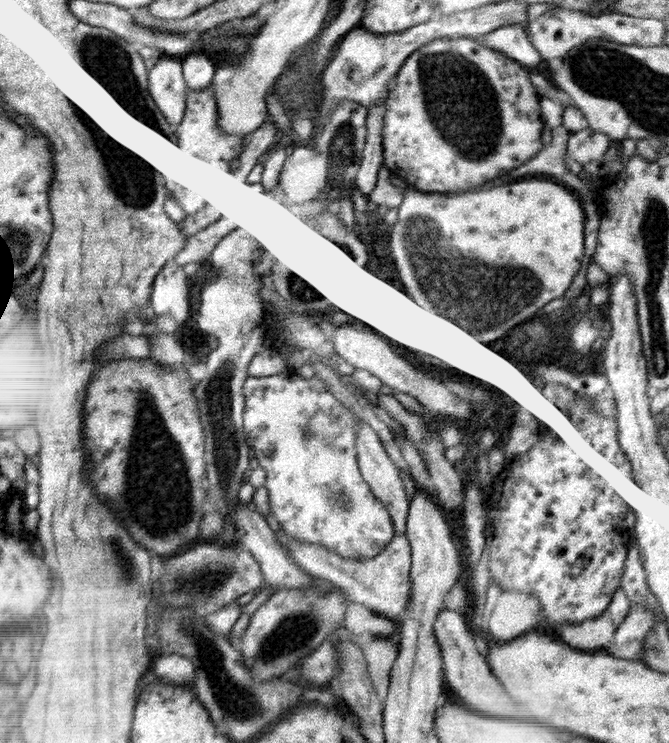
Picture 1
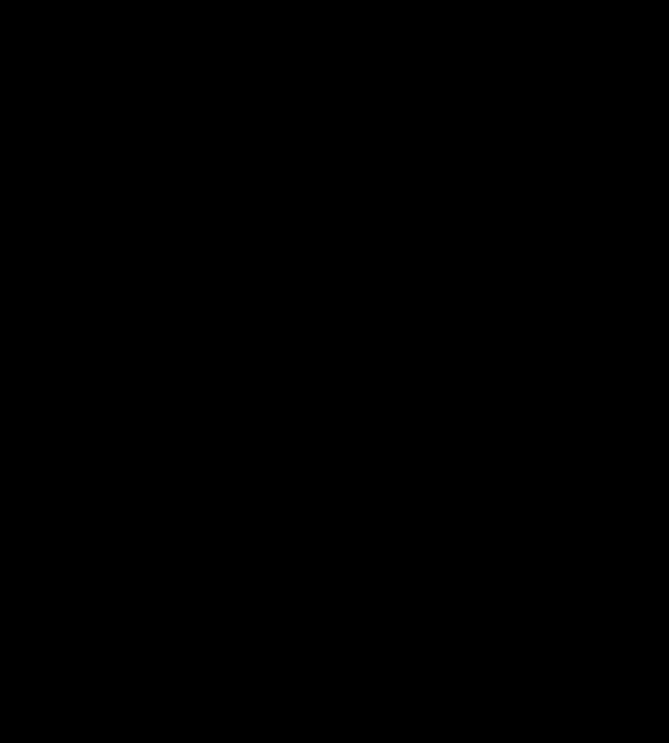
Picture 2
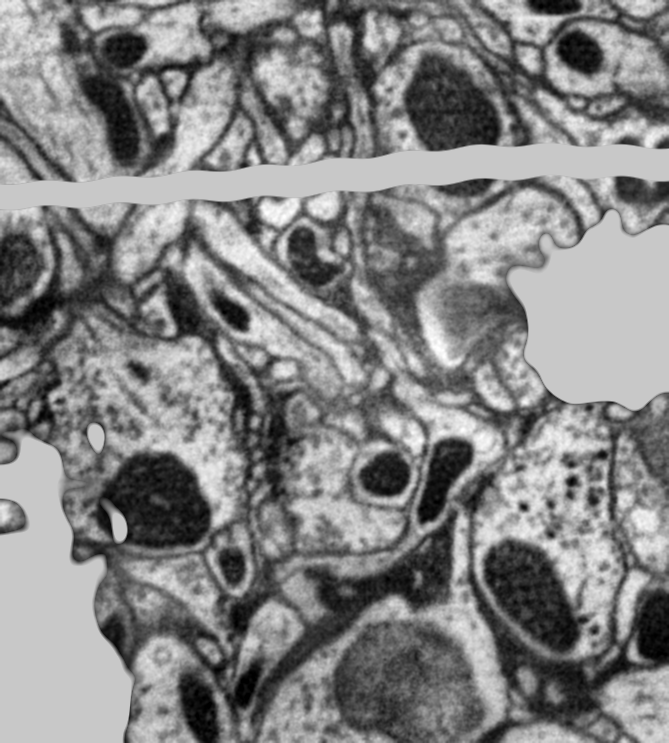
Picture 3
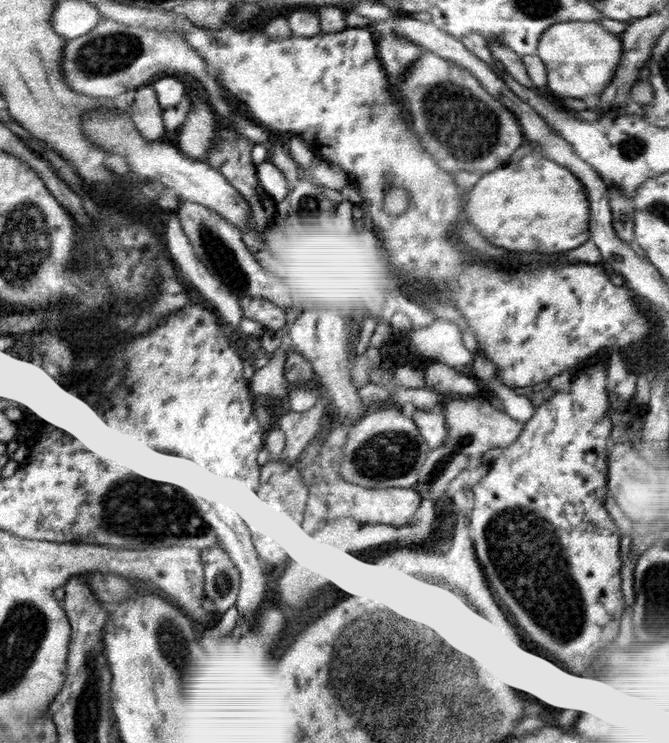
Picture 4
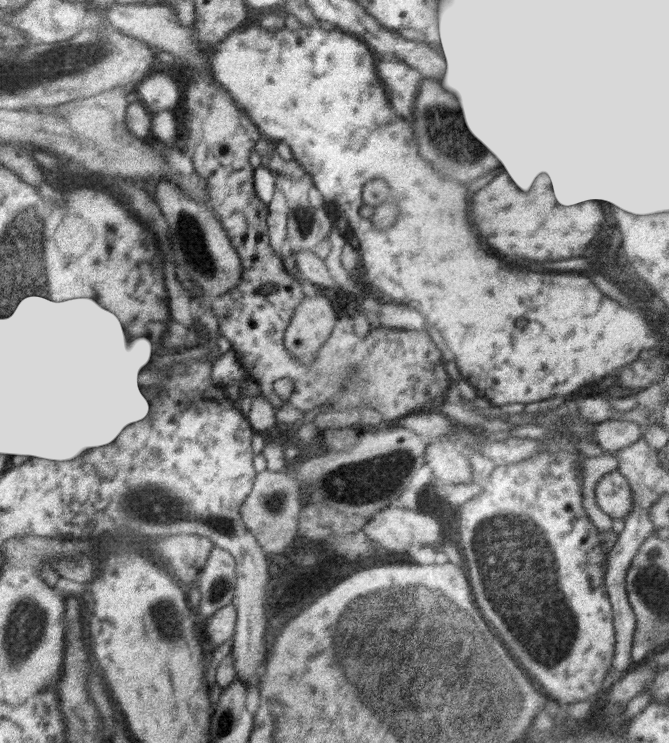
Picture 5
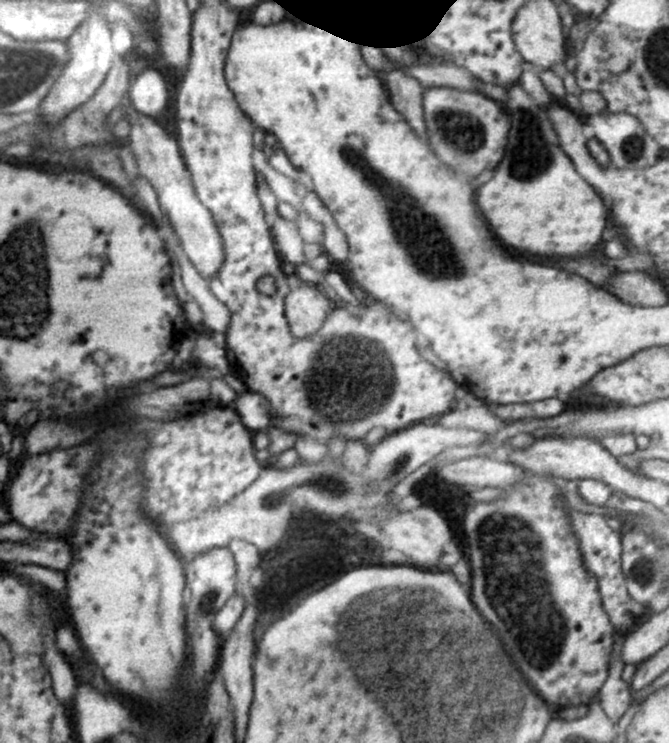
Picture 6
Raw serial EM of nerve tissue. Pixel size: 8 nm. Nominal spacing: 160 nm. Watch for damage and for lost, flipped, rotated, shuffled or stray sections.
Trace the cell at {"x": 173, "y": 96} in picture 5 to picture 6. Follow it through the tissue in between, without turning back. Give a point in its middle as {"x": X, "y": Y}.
{"x": 148, "y": 94}

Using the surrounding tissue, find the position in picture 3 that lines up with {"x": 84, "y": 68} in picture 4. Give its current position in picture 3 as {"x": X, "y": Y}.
{"x": 83, "y": 62}

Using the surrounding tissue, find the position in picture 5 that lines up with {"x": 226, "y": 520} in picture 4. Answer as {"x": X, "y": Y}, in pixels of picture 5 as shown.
{"x": 231, "y": 510}

